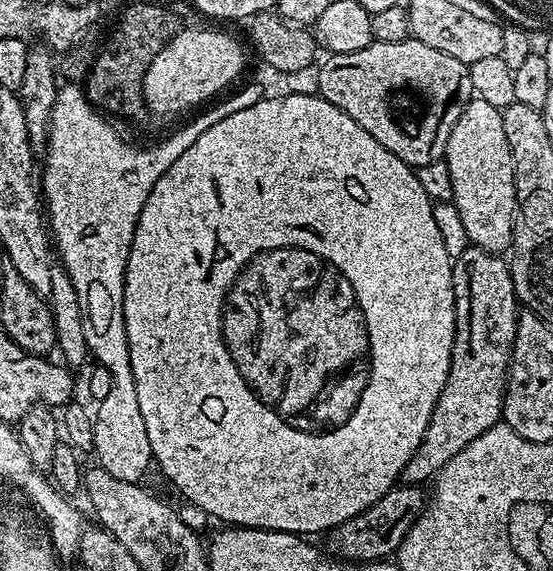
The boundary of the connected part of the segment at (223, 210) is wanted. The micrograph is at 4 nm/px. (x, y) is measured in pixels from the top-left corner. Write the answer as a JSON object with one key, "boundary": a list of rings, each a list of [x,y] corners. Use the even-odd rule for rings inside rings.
{"boundary":[[[293,95],[292,97],[262,98],[256,105],[248,105],[248,109],[240,109],[240,113],[228,113],[224,121],[216,121],[205,133],[200,133],[176,161],[152,185],[152,193],[148,193],[148,201],[144,201],[144,209],[140,209],[140,217],[136,221],[136,233],[132,237],[132,245],[126,262],[124,273],[124,319],[128,333],[128,347],[132,361],[132,375],[136,381],[136,401],[140,404],[140,414],[144,417],[144,431],[148,433],[148,445],[152,445],[153,462],[166,474],[166,479],[187,499],[195,503],[206,515],[219,519],[219,524],[235,527],[255,527],[265,531],[287,531],[303,537],[321,536],[336,525],[348,521],[368,509],[384,493],[388,493],[401,480],[404,465],[416,453],[420,441],[424,437],[424,429],[428,429],[428,421],[432,417],[432,409],[444,389],[444,381],[448,381],[448,369],[452,361],[452,345],[454,344],[454,286],[452,273],[454,265],[448,249],[444,249],[444,237],[440,237],[440,228],[436,226],[434,203],[424,193],[418,180],[415,168],[410,167],[396,153],[388,153],[368,129],[356,125],[344,109],[336,109],[321,95]]]}

